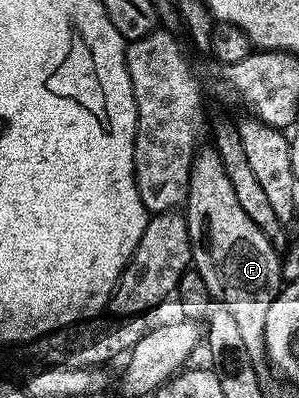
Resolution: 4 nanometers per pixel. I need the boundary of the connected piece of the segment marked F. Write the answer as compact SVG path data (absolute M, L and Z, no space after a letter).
M212 146L201 147L192 159L187 208L194 270L202 274L209 294L227 304L230 314L234 314L246 350L253 354L263 353L266 314L282 287L282 256L270 238L242 210L230 177Z

